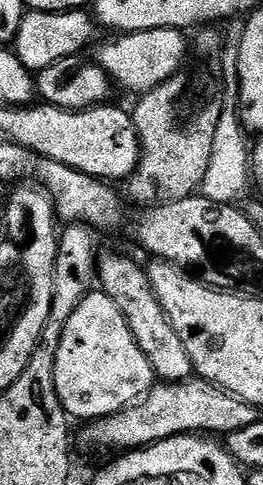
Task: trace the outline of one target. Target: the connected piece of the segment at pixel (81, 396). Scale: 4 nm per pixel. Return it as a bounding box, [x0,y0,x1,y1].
[54,291,158,423]

